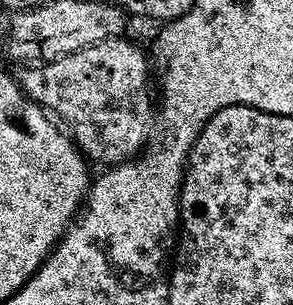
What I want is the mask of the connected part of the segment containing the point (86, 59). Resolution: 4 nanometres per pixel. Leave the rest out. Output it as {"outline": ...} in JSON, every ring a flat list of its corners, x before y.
{"outline":[[126,39,105,40,84,50,76,50,71,56,61,56,23,67,26,69,20,75,22,90,27,97,65,125,70,139,87,161,94,163,95,160,101,166,121,164,123,160,139,155,147,147,146,139,150,136,150,92,146,89,146,56,132,41]]}

